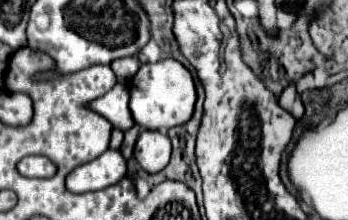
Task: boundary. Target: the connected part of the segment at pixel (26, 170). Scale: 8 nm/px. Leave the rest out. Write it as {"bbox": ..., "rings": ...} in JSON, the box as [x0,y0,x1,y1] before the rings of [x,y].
{"bbox":[17,155,57,177],"rings":[[[31,155],[31,157],[21,159],[17,169],[25,177],[53,177],[57,173],[55,163],[43,155]]]}

